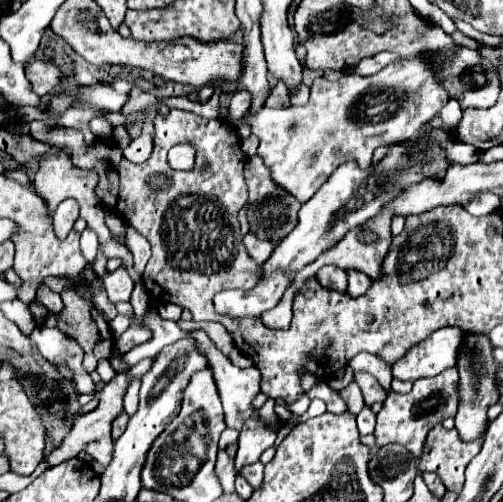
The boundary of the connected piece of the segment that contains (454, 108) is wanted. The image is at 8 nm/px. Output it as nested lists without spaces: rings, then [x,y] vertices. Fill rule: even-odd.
[[[452,98],[452,100],[440,110],[440,118],[442,118],[444,126],[446,126],[450,132],[454,132],[456,124],[458,124],[460,118],[462,118],[462,108],[460,108],[460,104]]]

